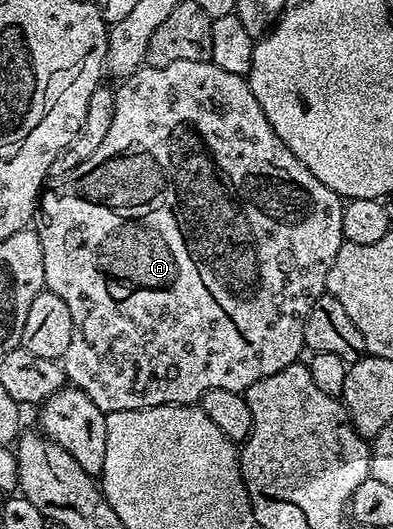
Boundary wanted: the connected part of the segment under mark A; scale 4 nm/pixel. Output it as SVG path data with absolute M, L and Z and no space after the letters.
M171 62L171 66L162 68L142 66L130 76L122 79L119 85L121 85L121 89L118 90L117 97L111 100L112 116L103 142L96 147L95 152L85 162L75 166L75 170L65 173L63 179L58 183L62 184L49 197L46 195L39 204L39 220L41 216L39 235L43 246L45 288L59 294L59 298L63 298L63 302L67 302L67 310L71 310L71 322L73 323L71 346L67 346L64 356L59 361L61 367L65 369L65 379L72 387L83 390L83 394L87 394L87 398L91 398L91 402L95 402L95 406L99 406L99 410L106 414L119 410L143 410L164 404L196 405L200 401L201 395L207 390L231 390L243 394L255 382L298 363L300 356L297 355L305 348L305 319L311 306L325 292L327 270L331 270L331 262L335 262L335 254L339 254L345 240L343 234L345 204L342 197L337 196L335 190L331 190L331 186L323 186L323 182L319 182L319 178L315 178L315 174L311 174L311 170L307 170L307 166L303 166L303 162L299 162L299 158L295 158L295 154L291 154L291 150L283 142L283 138L279 138L279 134L275 134L271 122L267 122L267 114L263 114L263 106L259 106L259 102L255 102L255 94L251 94L251 86L246 77L227 74L227 70L219 70L219 66L215 66L212 62Z

